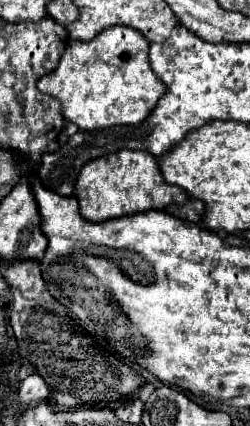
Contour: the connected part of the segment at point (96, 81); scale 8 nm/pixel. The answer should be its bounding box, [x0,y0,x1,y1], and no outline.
[38,25,166,131]

